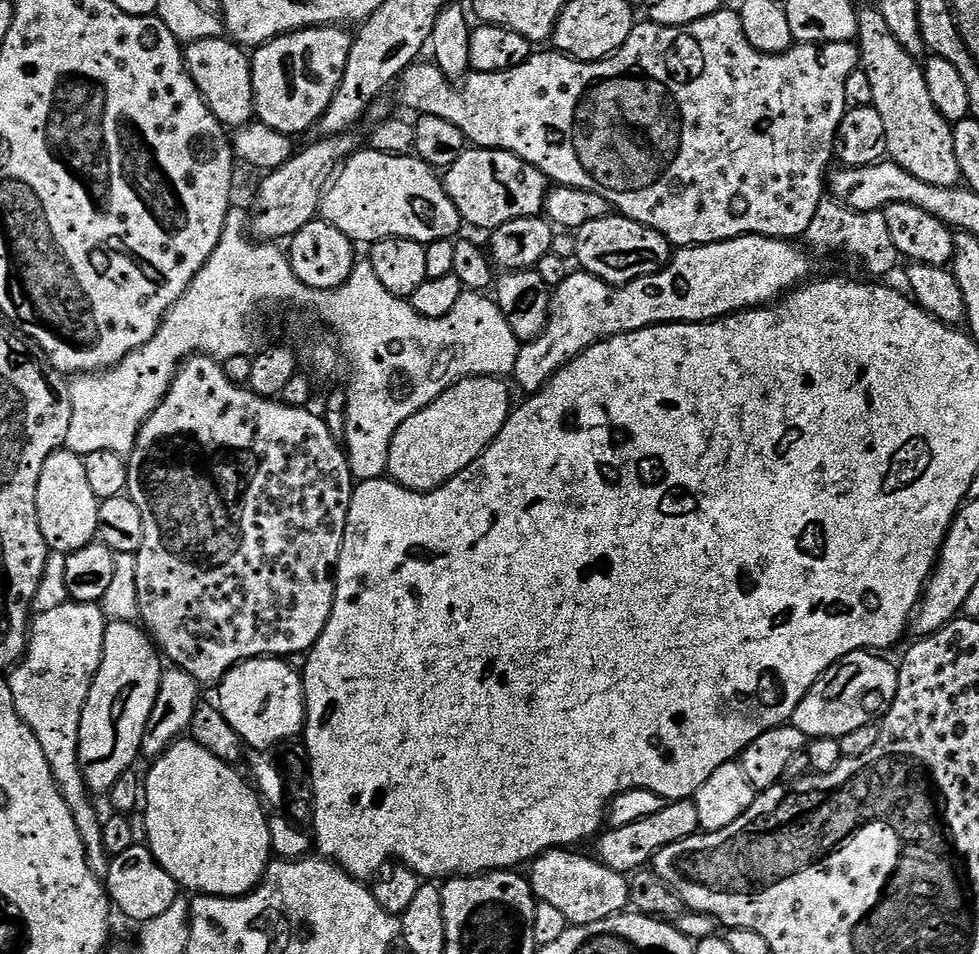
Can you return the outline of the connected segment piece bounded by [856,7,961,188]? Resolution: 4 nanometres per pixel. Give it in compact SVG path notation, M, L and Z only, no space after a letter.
M875 7L858 15L856 40L860 50L860 68L870 78L874 89L871 105L882 114L886 122L886 146L893 164L902 170L930 182L930 186L957 187L961 183L958 157L954 154L953 125L948 123L926 90L926 78L921 61L902 50L898 38L894 38L886 18Z

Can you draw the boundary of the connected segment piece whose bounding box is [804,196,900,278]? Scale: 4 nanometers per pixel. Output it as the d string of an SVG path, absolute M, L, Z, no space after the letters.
M828 196L820 200L817 213L807 227L804 240L816 250L838 252L858 260L874 278L886 278L884 276L888 275L898 262L900 263L900 255L891 241L883 212L850 210Z

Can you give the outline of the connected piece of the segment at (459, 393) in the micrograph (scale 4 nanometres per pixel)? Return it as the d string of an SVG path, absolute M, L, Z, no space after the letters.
M471 376L447 388L434 402L430 402L430 406L418 410L418 414L406 418L406 422L398 426L390 442L387 475L403 488L429 492L466 470L466 466L484 455L484 451L494 442L494 438L508 420L508 414L514 407L512 396L508 393L508 384L507 379L499 376Z

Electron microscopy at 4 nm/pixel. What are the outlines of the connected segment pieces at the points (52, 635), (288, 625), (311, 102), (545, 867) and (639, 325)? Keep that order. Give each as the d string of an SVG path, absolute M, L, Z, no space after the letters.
M67 603L57 606L55 610L46 610L39 613L31 621L30 635L28 638L28 650L23 660L11 669L7 677L8 685L14 698L14 706L17 714L30 726L34 738L42 746L42 754L46 754L46 762L50 762L50 770L54 774L54 782L66 802L70 806L70 814L74 814L74 822L78 826L78 832L82 834L82 842L86 850L86 862L90 870L99 880L107 881L113 857L108 855L108 848L104 844L104 825L102 815L96 809L93 793L88 791L84 768L80 764L82 760L82 710L86 706L86 698L92 689L94 678L100 669L102 654L104 653L104 635L108 629L109 621L100 604L74 604Z
M197 354L189 356L180 365L170 390L164 395L164 401L156 407L154 414L150 414L150 418L146 418L127 461L126 495L132 499L134 506L138 506L142 514L142 526L146 530L142 546L135 552L139 619L157 649L167 659L169 656L175 667L190 674L190 678L194 678L201 686L219 685L234 666L258 656L292 658L295 652L311 652L322 630L326 630L326 622L334 606L336 564L340 560L354 487L345 449L327 428L323 415L315 416L308 408L292 408L275 399L262 397L232 381L224 372L224 365L219 359Z
M320 24L316 28L299 28L297 32L283 32L280 36L267 40L266 43L255 49L250 56L252 61L252 89L254 90L254 102L256 103L255 119L259 123L265 124L268 128L278 130L283 136L296 138L299 137L299 132L304 132L307 128L309 131L316 121L319 120L320 115L326 110L326 106L330 106L330 102L342 82L342 74L346 74L346 58L350 58L350 50L352 49L354 39L353 33L351 31L348 33L348 30L347 27L334 24Z
M552 848L530 864L533 896L539 903L557 908L570 926L590 926L590 922L619 916L629 907L629 877L588 856L583 856L580 850Z
M739 236L733 240L700 244L697 248L682 248L662 271L628 284L608 284L586 271L573 271L566 282L551 293L552 305L548 307L548 321L540 337L527 341L521 347L514 384L516 380L524 394L535 394L575 356L600 340L608 340L618 334L652 328L655 324L702 324L731 316L733 312L747 312L750 308L771 305L799 288L813 275L812 260L798 245L790 240L775 240L773 236Z

